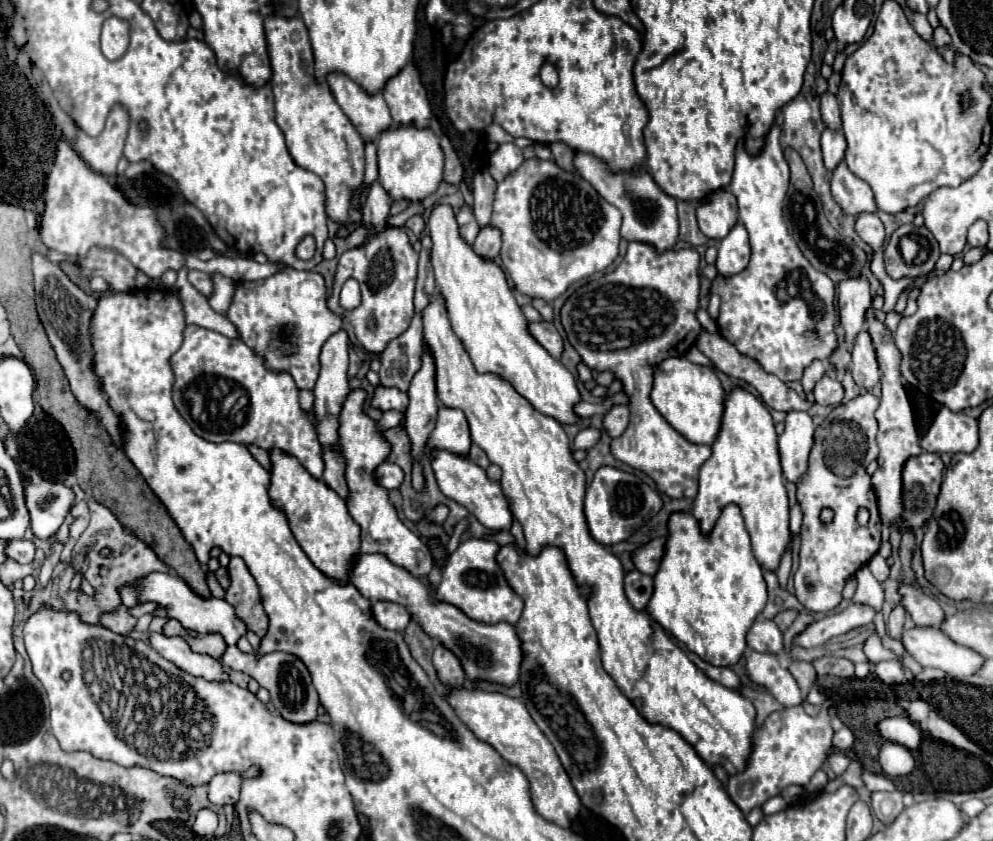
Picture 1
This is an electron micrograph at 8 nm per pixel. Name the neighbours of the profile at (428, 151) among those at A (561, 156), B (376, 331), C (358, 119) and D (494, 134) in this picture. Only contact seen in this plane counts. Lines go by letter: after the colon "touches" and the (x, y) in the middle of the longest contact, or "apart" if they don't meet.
A: apart
B: touches (385, 189)
C: touches (382, 131)
D: apart

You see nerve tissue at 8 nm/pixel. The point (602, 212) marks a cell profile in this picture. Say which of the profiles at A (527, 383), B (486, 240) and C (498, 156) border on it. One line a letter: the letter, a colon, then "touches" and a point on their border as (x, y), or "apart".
A: touches (504, 270)
B: touches (501, 238)
C: touches (512, 173)

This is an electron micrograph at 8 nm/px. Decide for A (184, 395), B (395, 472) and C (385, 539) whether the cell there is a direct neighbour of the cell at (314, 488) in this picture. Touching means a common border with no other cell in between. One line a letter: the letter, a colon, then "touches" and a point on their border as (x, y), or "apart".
A: touches (298, 459)
B: apart
C: touches (356, 523)

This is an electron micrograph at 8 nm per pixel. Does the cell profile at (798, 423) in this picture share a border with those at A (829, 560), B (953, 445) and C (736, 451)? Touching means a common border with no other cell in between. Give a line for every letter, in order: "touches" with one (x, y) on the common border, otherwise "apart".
A: touches (808, 456)
B: apart
C: touches (779, 459)

